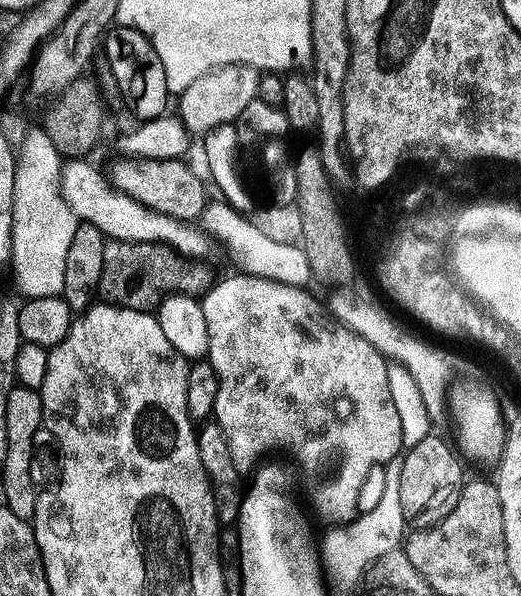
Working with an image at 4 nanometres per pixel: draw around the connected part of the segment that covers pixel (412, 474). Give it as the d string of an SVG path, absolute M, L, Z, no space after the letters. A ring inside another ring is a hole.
M426 436L410 453L407 451L401 457L400 506L404 506L407 521L426 520L422 522L436 525L445 516L452 514L460 502L460 494L468 483L468 475L458 461L459 455L451 448L438 436Z

